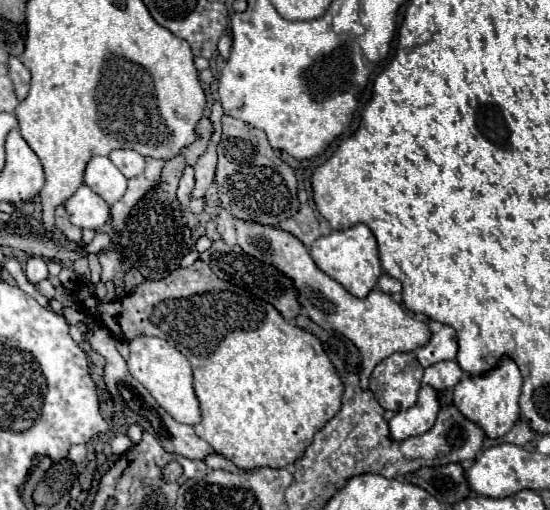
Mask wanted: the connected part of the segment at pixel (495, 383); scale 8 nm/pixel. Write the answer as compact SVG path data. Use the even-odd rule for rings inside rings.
M504 360L498 368L490 370L484 376L464 376L456 388L454 388L454 406L470 420L476 422L486 434L486 438L500 438L512 430L516 424L520 410L518 410L518 398L522 390L522 376L518 366L512 360Z

